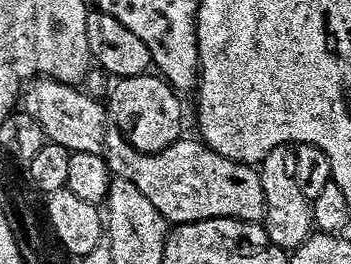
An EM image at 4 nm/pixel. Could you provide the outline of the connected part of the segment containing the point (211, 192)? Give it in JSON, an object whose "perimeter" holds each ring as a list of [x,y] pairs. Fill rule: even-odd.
{"perimeter":[[[33,77],[24,86],[18,105],[42,127],[48,141],[66,147],[69,153],[87,151],[89,155],[99,155],[106,167],[110,167],[113,178],[121,177],[134,183],[173,226],[215,217],[263,222],[264,195],[257,166],[226,159],[226,155],[218,155],[218,151],[199,139],[175,141],[161,153],[138,151],[124,138],[118,123],[114,123],[107,104],[81,89],[53,77]]]}

